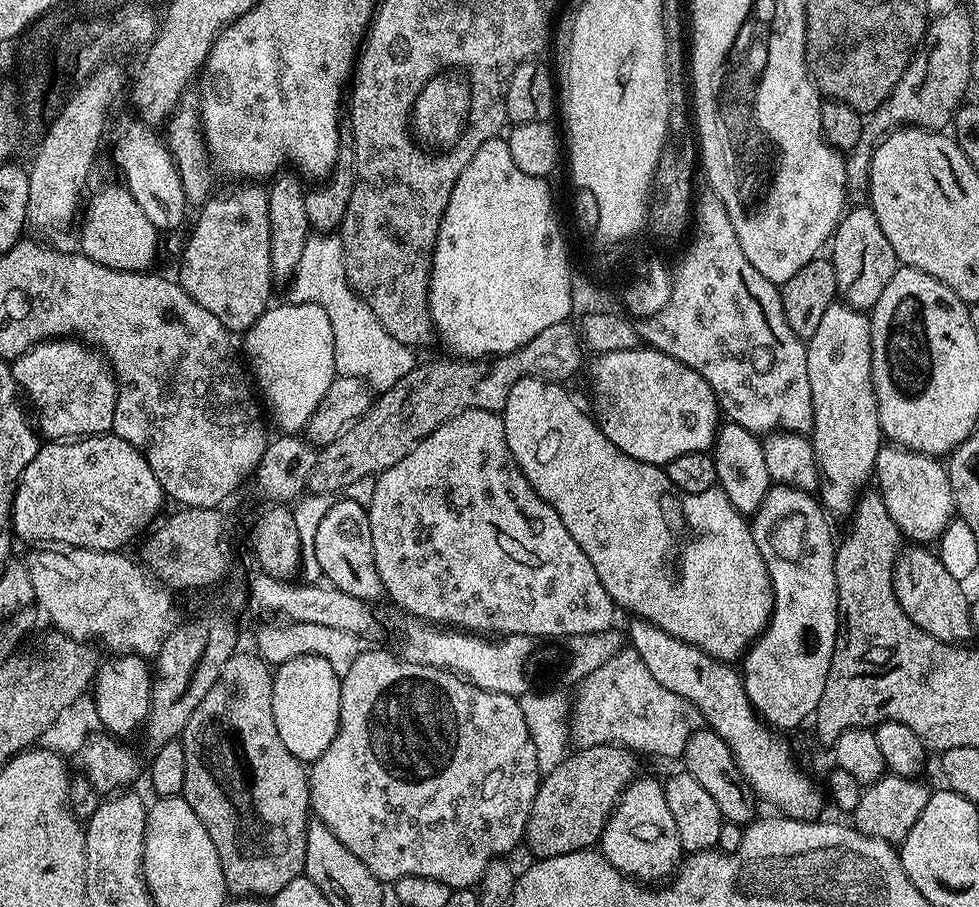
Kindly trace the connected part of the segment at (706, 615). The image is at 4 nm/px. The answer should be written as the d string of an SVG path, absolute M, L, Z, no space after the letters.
M523 376L510 390L510 396L506 398L506 406L502 413L504 418L504 429L506 430L506 442L510 446L510 454L516 460L516 464L522 470L522 474L530 482L537 494L562 518L562 526L570 530L570 538L582 546L586 558L598 570L598 578L602 578L602 586L606 586L606 594L610 594L613 605L617 609L625 608L633 612L633 617L648 620L654 626L666 630L674 638L678 638L687 644L698 646L706 654L710 654L716 660L725 662L736 662L743 657L745 651L752 647L753 640L763 632L772 616L772 583L766 562L754 542L754 534L746 519L745 513L739 512L726 498L726 494L719 486L706 490L702 494L686 494L670 482L667 471L661 465L647 464L638 458L630 458L602 430L596 425L595 419L587 411L584 412L572 401L572 396L567 392L565 385L551 380L539 380L537 376Z

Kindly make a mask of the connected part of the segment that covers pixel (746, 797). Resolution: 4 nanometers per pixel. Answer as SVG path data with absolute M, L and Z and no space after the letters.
M702 726L697 732L692 732L684 747L682 763L684 763L682 764L683 771L698 778L698 783L706 789L706 794L714 798L714 803L718 805L718 810L723 814L725 821L747 826L757 819L757 801L754 799L752 787L748 784L748 779L744 777L740 767L737 766L736 757L732 755L732 748L726 746L726 742L717 732L707 726Z

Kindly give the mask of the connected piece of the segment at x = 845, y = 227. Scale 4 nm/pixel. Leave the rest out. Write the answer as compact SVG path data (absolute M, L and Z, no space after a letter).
M849 207L841 216L830 241L830 259L834 266L836 279L836 295L851 308L871 310L882 298L882 290L886 290L886 282L894 278L898 261L894 254L894 246L890 246L886 234L882 234L882 226L878 226L878 218L871 207Z

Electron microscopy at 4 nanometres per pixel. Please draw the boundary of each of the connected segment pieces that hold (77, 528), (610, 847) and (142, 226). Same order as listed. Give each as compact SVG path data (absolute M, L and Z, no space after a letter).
M105 434L76 438L71 442L44 442L24 467L16 491L12 493L12 530L19 539L21 536L24 540L51 542L56 546L115 552L123 549L123 544L144 527L147 529L163 504L166 504L166 497L158 478L154 478L154 470L150 470L150 462L121 436Z
M640 778L629 784L602 830L598 848L623 876L637 882L652 882L648 880L660 880L675 873L682 849L678 826L674 826L674 814L666 806L664 785L659 779Z
M123 183L104 184L92 197L87 197L84 221L80 224L79 251L86 258L107 268L123 272L143 272L153 267L156 260L158 229L134 202L134 194Z

